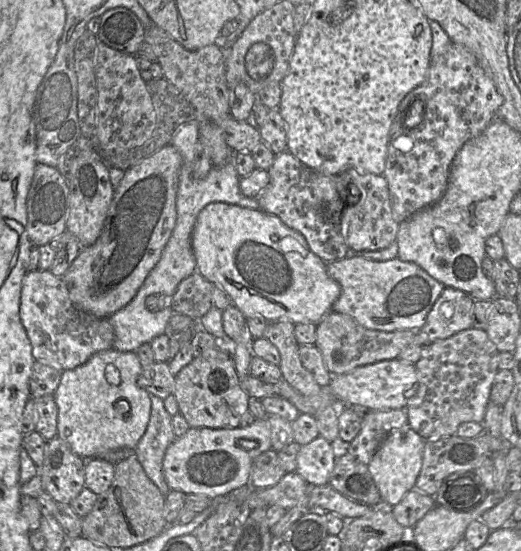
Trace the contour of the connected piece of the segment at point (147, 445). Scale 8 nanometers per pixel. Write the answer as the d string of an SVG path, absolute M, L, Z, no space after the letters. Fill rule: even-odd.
M149 394L151 414L148 426L134 451L147 476L166 496L169 488L163 473L163 459L167 448L176 440L172 416L165 410L163 400Z

